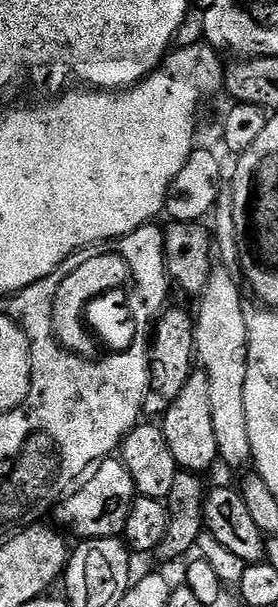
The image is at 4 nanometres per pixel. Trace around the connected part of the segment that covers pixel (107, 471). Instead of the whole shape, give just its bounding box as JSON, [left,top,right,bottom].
[53,456,137,539]

